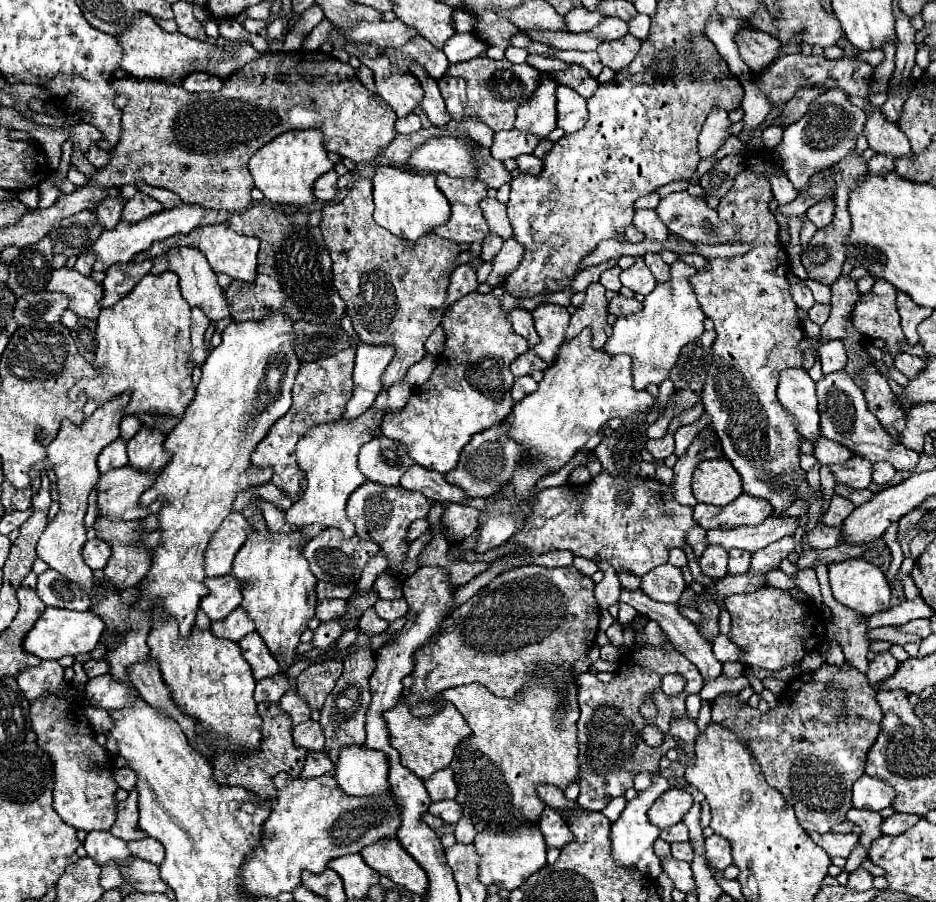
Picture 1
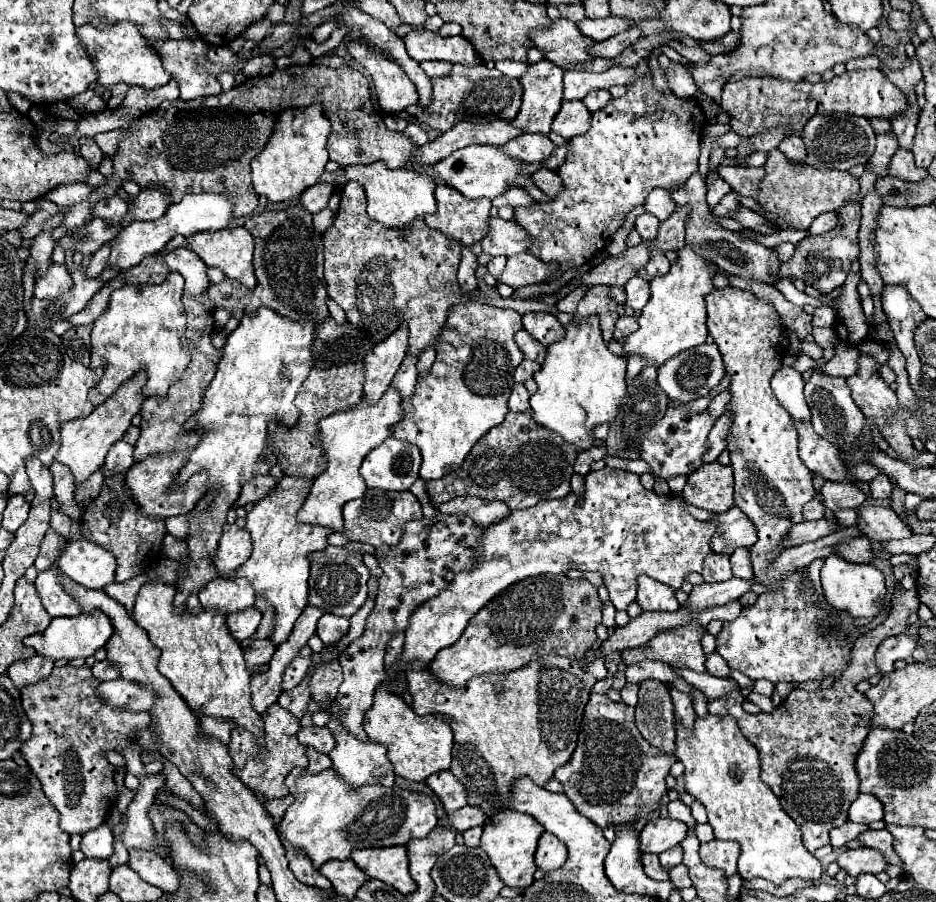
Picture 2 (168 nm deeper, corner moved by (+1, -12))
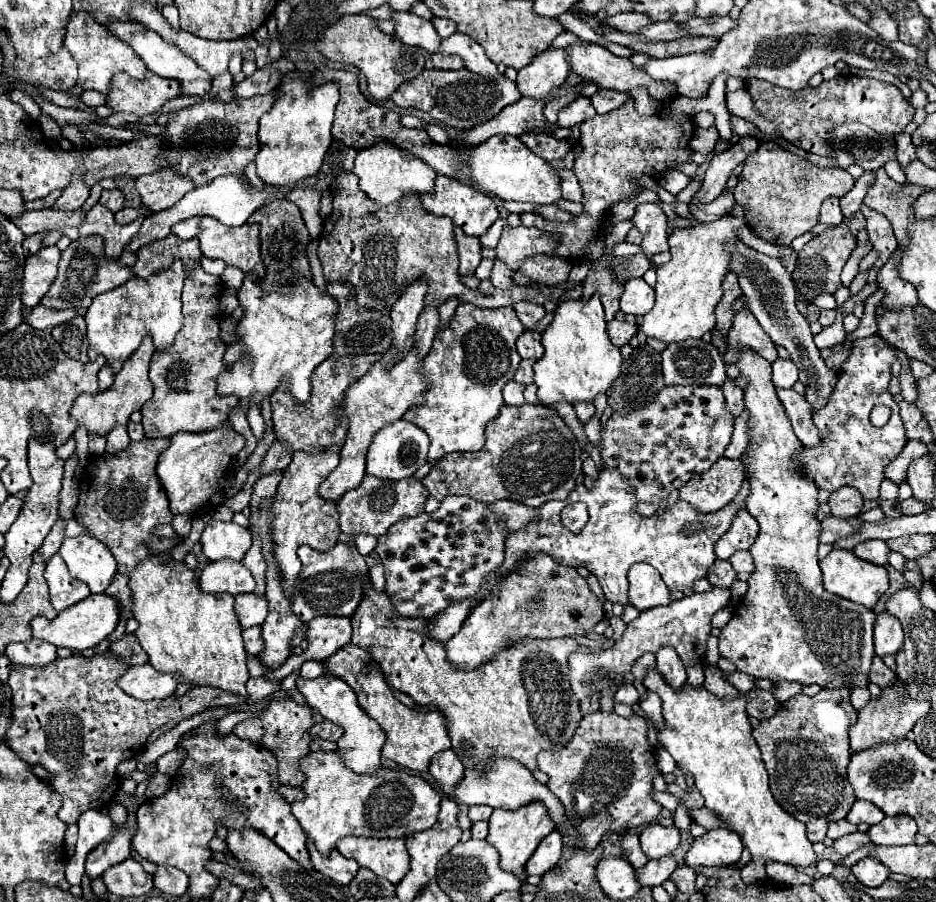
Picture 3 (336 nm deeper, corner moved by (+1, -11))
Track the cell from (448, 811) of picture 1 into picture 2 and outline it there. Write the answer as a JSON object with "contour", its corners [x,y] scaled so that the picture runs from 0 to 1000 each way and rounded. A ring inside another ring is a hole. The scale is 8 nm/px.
{"contour":[[[497,894],[490,896],[488,900],[482,900],[475,905],[478,914],[486,920],[486,922],[497,922],[499,918],[505,916],[516,916],[518,914],[518,905],[510,894]]]}

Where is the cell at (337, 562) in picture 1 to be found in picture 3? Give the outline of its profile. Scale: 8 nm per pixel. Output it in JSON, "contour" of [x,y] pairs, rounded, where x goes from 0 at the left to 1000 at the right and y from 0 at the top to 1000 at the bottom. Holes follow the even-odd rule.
{"contour":[[[360,602],[351,611],[337,611],[332,606],[322,604],[317,611],[324,631],[317,640],[315,651],[315,664],[313,664],[313,680],[324,688],[332,688],[341,682],[362,682],[362,684],[375,684],[381,675],[381,669],[388,662],[388,637],[394,635],[394,629],[390,626],[388,615],[373,606],[371,602]],[[364,637],[364,640],[362,640]]]}

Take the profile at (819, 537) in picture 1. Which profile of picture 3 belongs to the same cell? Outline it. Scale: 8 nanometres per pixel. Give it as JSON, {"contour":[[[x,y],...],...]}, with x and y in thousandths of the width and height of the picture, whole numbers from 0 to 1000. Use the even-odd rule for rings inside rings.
{"contour":[[[931,598],[931,600],[924,600],[924,602],[918,602],[913,609],[911,609],[911,613],[918,618],[918,620],[924,620],[924,622],[928,622],[928,624],[935,624],[935,626],[948,626],[950,622],[950,613],[952,613],[952,609],[948,606],[948,602],[946,600],[935,600],[935,598]]]}

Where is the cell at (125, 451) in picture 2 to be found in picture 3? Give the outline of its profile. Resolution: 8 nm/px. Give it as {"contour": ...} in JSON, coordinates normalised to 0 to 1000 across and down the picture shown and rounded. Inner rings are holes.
{"contour":[[[121,473],[116,482],[112,482],[112,487],[114,487],[114,502],[127,502],[140,489],[136,482],[136,473]]]}

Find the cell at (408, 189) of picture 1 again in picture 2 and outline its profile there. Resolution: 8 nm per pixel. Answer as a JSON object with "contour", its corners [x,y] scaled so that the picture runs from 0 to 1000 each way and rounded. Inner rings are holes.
{"contour":[[[401,180],[394,184],[373,184],[369,186],[369,195],[371,200],[379,200],[390,208],[392,237],[396,239],[396,244],[403,244],[413,253],[431,255],[437,248],[441,248],[441,244],[463,237],[467,233],[465,217],[463,217],[467,204],[456,193],[433,191],[433,186],[416,188],[409,180]]]}

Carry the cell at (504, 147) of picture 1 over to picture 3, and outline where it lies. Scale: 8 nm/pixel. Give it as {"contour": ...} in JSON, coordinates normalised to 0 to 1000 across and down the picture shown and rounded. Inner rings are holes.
{"contour":[[[584,147],[576,150],[557,150],[557,156],[576,174],[591,178],[591,176],[601,176],[610,167],[610,159],[606,154],[595,154]]]}

